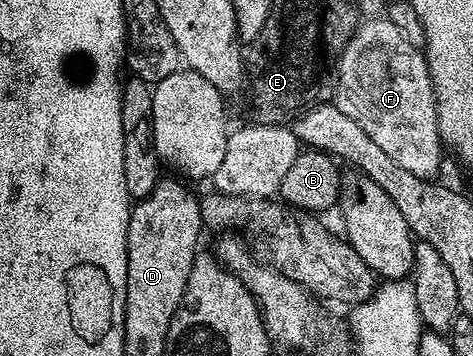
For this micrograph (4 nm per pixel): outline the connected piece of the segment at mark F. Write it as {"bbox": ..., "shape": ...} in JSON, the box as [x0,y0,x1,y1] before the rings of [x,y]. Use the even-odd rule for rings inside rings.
{"bbox":[336,17,444,180],"shape":[[[387,17],[370,19],[363,22],[354,36],[348,41],[336,64],[336,106],[343,113],[352,117],[396,165],[408,169],[408,173],[416,173],[416,177],[433,180],[434,174],[442,167],[442,151],[444,144],[438,132],[438,110],[430,70],[426,64],[423,48],[412,45]]]}

